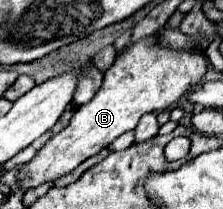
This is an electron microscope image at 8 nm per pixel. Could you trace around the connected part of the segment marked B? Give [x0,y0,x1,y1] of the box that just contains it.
[17,35,207,189]

